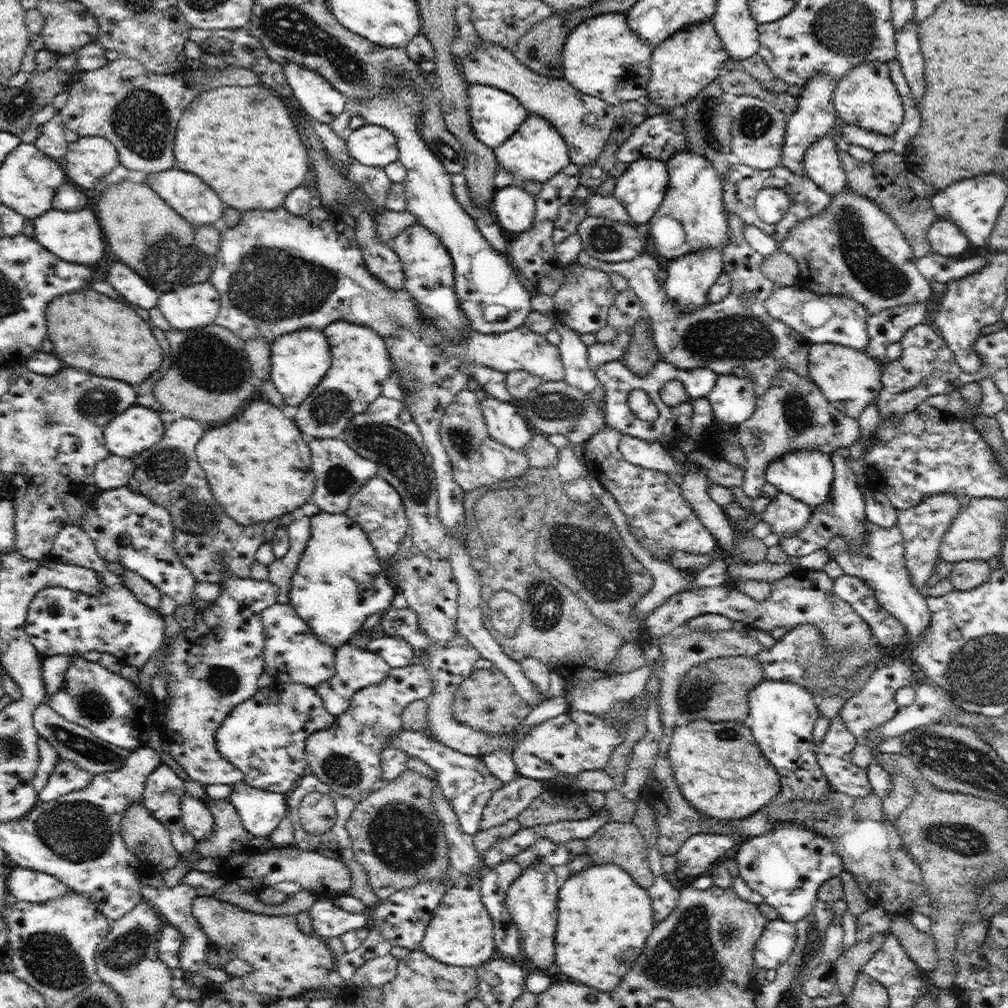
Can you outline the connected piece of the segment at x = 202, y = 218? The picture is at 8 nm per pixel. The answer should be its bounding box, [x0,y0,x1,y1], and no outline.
[144,166,224,227]

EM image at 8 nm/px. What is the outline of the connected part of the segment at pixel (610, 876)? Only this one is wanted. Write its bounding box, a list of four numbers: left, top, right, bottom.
[556,864,654,992]

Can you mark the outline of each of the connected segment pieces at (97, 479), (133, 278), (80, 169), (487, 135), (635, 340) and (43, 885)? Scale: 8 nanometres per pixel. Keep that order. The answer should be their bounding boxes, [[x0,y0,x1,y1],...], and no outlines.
[[89,454,135,491],[108,262,160,310],[62,136,119,192],[468,84,529,149],[620,318,660,376],[7,866,69,902]]

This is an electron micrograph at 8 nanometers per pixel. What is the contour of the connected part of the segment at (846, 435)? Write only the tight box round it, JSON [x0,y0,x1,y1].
[734,369,860,500]

